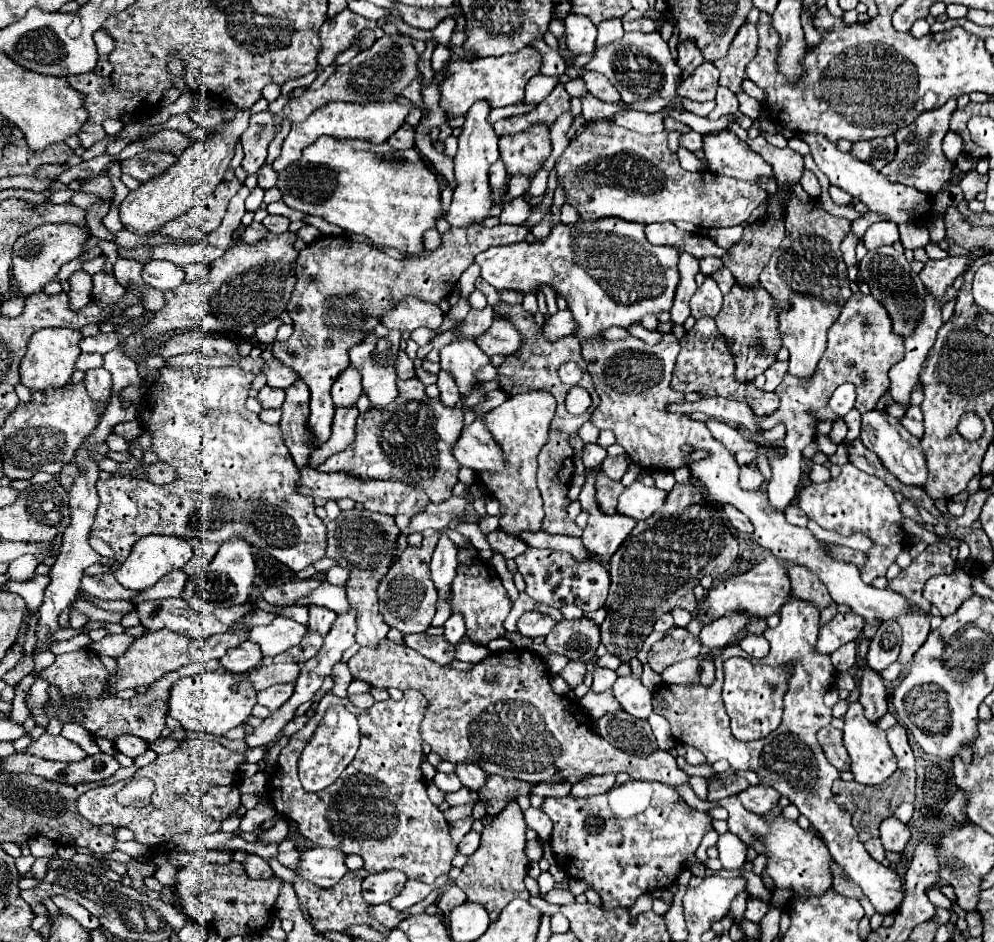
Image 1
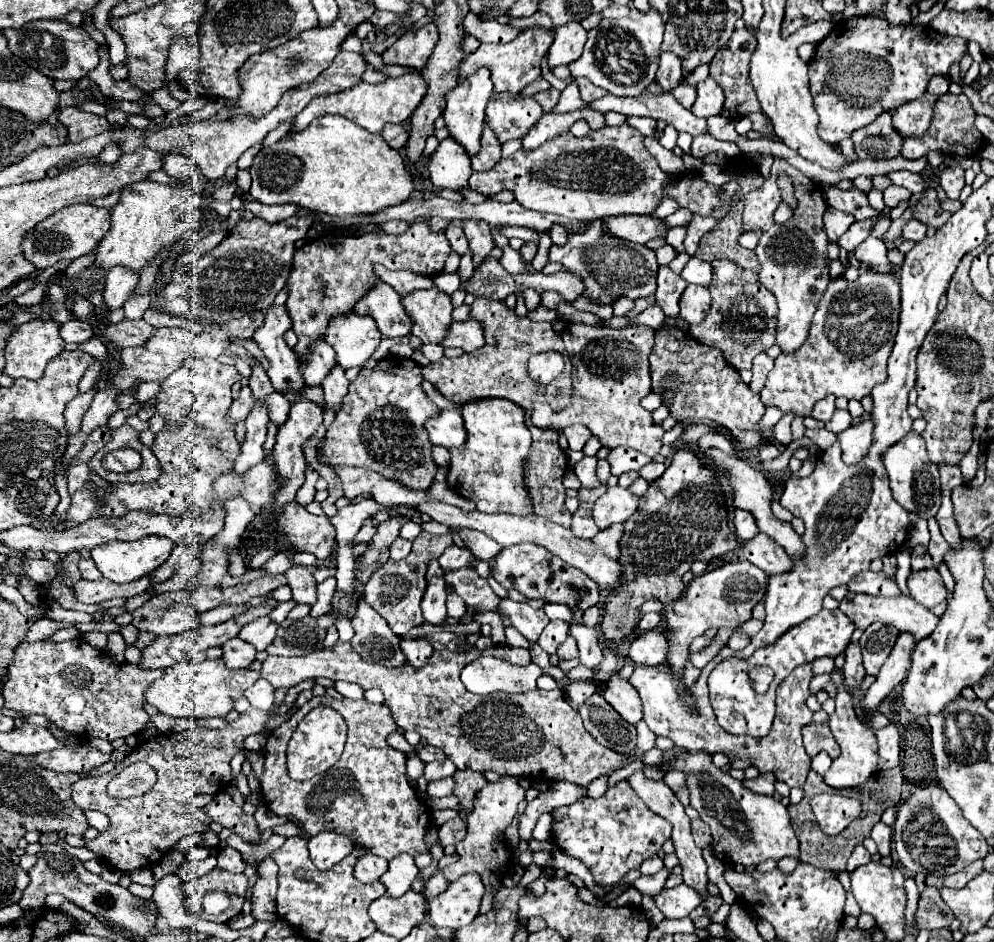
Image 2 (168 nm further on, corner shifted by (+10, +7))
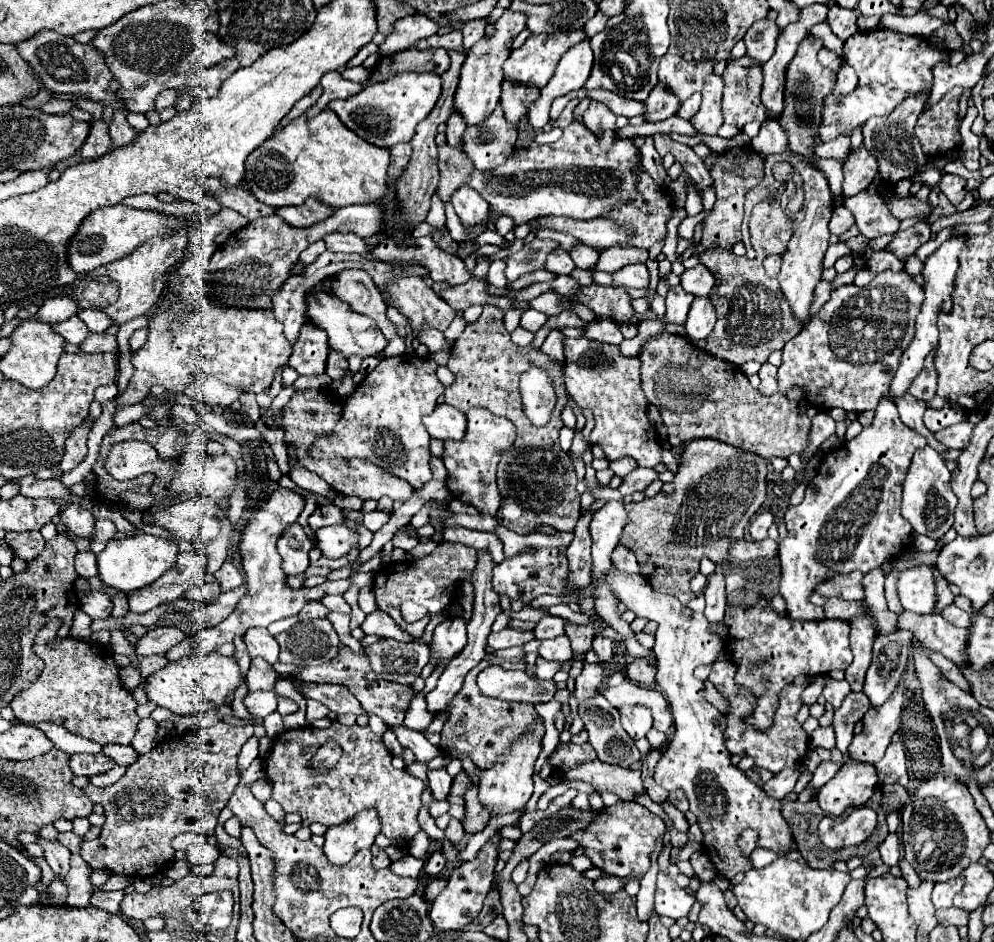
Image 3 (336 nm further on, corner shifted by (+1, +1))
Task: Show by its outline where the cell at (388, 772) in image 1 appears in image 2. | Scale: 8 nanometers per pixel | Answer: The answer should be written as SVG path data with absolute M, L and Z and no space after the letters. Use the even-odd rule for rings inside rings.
M328 694L312 696L304 706L300 706L290 720L270 732L268 742L262 750L264 772L260 778L260 788L266 806L278 816L296 816L300 830L306 836L316 836L318 832L336 832L348 836L356 846L368 848L370 854L382 856L386 860L398 854L430 854L424 840L426 830L432 820L432 810L418 796L414 784L406 774L406 754L388 744L388 736L396 732L396 722L386 704L370 704L366 700L336 700ZM318 704L328 704L338 710L348 724L348 740L340 760L334 768L324 774L296 782L288 778L286 772L286 744L298 722Z

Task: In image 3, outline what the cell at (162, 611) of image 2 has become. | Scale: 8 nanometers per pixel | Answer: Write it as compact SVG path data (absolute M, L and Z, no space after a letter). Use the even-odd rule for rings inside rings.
M155 628L147 632L143 638L139 638L135 652L137 656L153 656L153 654L161 656L183 640L185 634L179 628Z

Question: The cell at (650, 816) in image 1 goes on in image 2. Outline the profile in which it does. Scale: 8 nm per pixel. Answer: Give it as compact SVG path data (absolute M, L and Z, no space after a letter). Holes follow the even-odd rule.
M628 780L608 788L600 798L582 798L580 802L560 806L550 814L554 818L552 842L556 842L558 836L558 848L584 862L596 884L604 888L614 888L630 870L636 870L644 860L654 858L672 834L670 822L644 806Z

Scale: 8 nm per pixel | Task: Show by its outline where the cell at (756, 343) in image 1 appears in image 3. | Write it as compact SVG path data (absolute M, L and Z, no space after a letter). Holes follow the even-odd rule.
M713 248L701 252L699 262L715 276L715 286L713 292L709 292L709 298L717 310L717 324L705 344L705 350L711 356L739 366L749 360L765 364L771 352L781 350L801 332L801 322L793 316L777 278L765 274L761 258L749 260L745 256L735 256L731 250Z

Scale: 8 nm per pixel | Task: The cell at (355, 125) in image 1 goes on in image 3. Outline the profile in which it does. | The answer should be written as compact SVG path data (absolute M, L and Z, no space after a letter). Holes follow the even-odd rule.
M401 72L399 76L391 76L383 82L365 86L359 94L329 102L329 108L339 116L339 120L361 136L365 142L391 148L399 142L411 142L415 134L415 126L427 118L441 96L441 78L431 72Z

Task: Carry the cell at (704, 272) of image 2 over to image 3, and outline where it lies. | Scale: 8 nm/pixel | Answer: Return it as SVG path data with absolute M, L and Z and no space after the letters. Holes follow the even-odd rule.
M697 264L691 270L685 270L681 276L683 290L693 296L707 296L711 292L713 284L715 284L715 278L703 264Z

